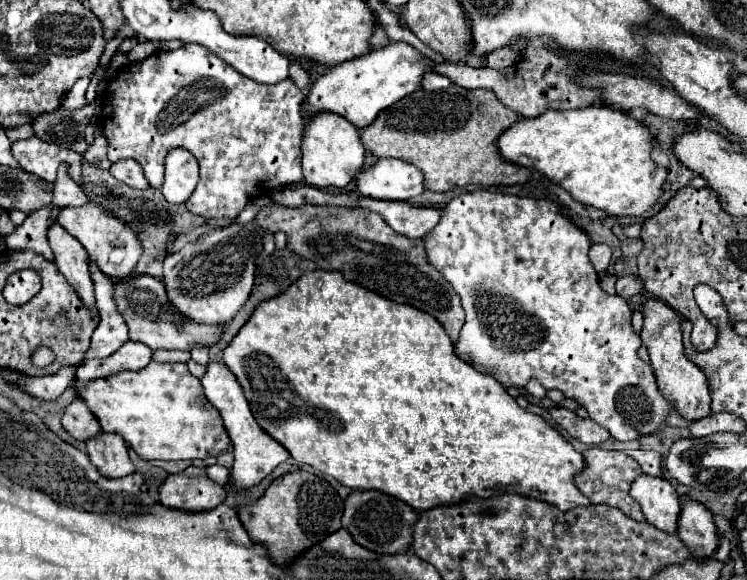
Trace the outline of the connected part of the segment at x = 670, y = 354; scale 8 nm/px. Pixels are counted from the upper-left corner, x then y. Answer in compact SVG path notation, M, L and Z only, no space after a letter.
M646 296L642 300L640 312L644 314L644 328L642 328L640 336L642 336L642 342L646 344L646 348L650 352L652 368L654 368L654 374L656 374L656 380L658 380L658 388L662 390L662 394L668 400L672 400L676 404L676 410L684 418L688 418L688 420L706 418L710 414L708 378L684 354L682 332L680 332L682 316L678 312L674 312L674 308L670 308L668 304L664 304L662 300L652 298L652 296Z

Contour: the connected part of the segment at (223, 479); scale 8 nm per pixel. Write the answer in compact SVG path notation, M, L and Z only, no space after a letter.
M210 466L206 470L208 470L208 476L214 478L214 482L218 482L220 486L224 486L228 482L228 470L224 466Z

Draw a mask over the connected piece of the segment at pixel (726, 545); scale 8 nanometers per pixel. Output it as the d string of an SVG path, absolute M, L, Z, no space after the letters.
M719 534L719 540L720 544L714 554L714 558L717 558L717 560L720 560L723 564L726 564L730 555L730 543L729 540L721 534Z

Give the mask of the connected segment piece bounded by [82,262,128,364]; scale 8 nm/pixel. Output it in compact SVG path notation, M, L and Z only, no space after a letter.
M90 264L94 288L96 288L96 304L100 310L100 324L92 334L90 348L84 354L84 362L90 358L106 358L114 354L126 340L128 340L128 328L124 324L124 318L116 310L114 298L112 298L112 280L98 270L98 266Z

